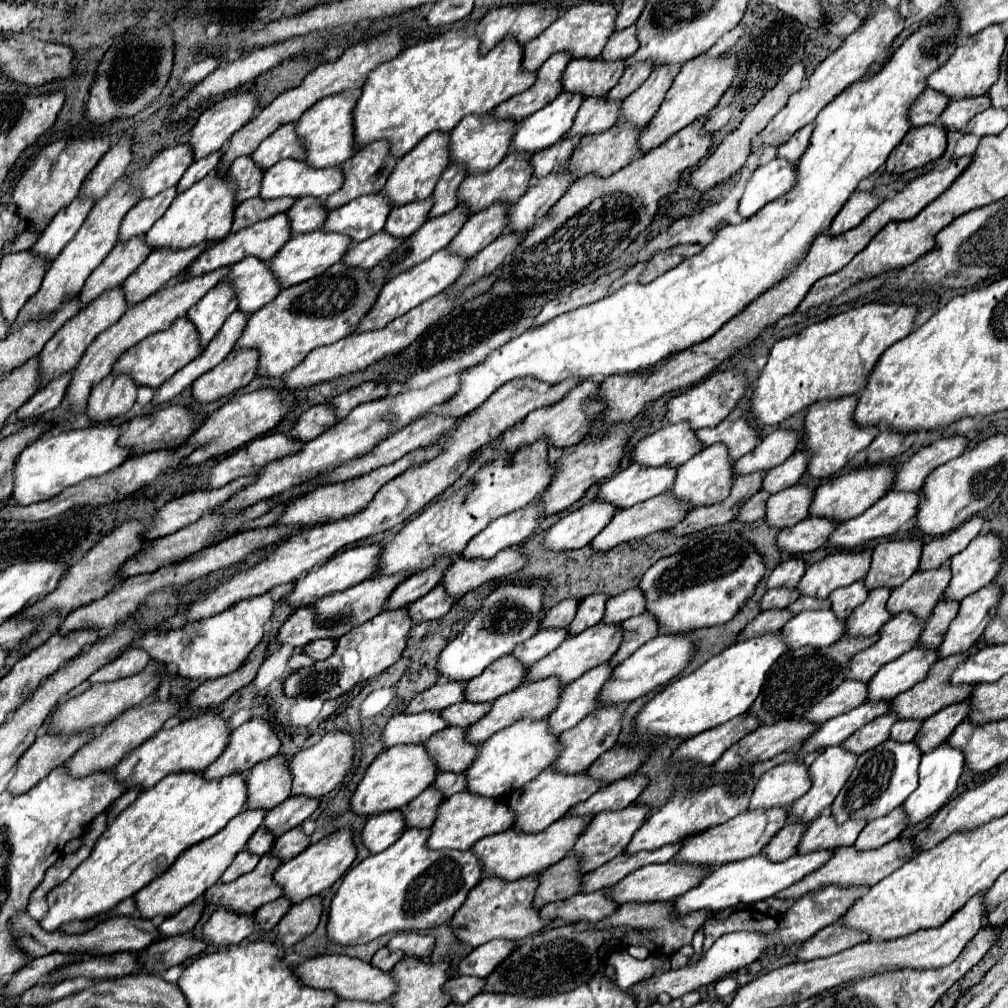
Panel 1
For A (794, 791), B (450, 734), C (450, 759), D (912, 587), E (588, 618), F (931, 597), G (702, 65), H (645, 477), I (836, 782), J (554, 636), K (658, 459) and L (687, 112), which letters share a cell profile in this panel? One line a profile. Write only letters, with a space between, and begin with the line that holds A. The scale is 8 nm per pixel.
A
B C
D F
E
G L
H
I
J
K

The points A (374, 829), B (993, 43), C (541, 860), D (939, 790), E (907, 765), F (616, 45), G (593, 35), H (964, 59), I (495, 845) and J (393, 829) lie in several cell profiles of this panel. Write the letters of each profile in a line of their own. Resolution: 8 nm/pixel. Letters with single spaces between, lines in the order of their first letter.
A J
B H
C I
D
E
F
G

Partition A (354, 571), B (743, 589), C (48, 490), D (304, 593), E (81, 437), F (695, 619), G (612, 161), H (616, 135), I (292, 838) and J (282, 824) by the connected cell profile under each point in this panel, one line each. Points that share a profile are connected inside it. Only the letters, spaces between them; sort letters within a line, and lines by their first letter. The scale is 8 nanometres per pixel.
A D
B F
C E
G H
I
J

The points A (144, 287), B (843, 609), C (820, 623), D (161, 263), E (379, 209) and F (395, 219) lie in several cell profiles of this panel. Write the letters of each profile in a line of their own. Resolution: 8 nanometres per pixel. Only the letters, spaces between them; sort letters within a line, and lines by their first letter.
A D
B
C
E
F

